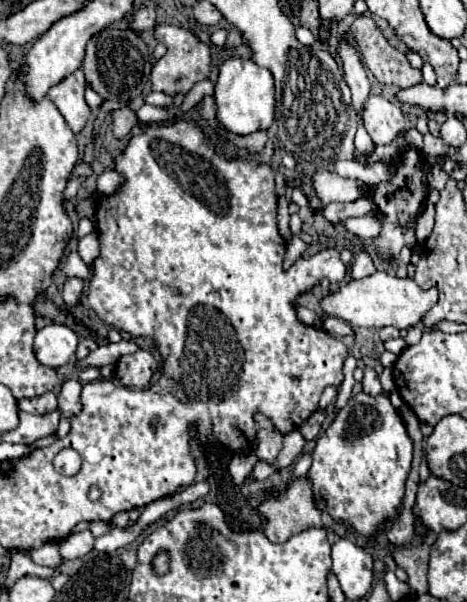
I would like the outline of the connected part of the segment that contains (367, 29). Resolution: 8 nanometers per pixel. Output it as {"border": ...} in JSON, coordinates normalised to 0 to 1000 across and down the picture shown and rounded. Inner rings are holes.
{"border":[[[767,27],[749,43],[749,56],[758,60],[758,73],[767,73],[779,110],[809,130],[809,136],[848,146],[874,146],[904,136],[899,116],[887,116],[869,93],[831,73],[797,30]]]}

